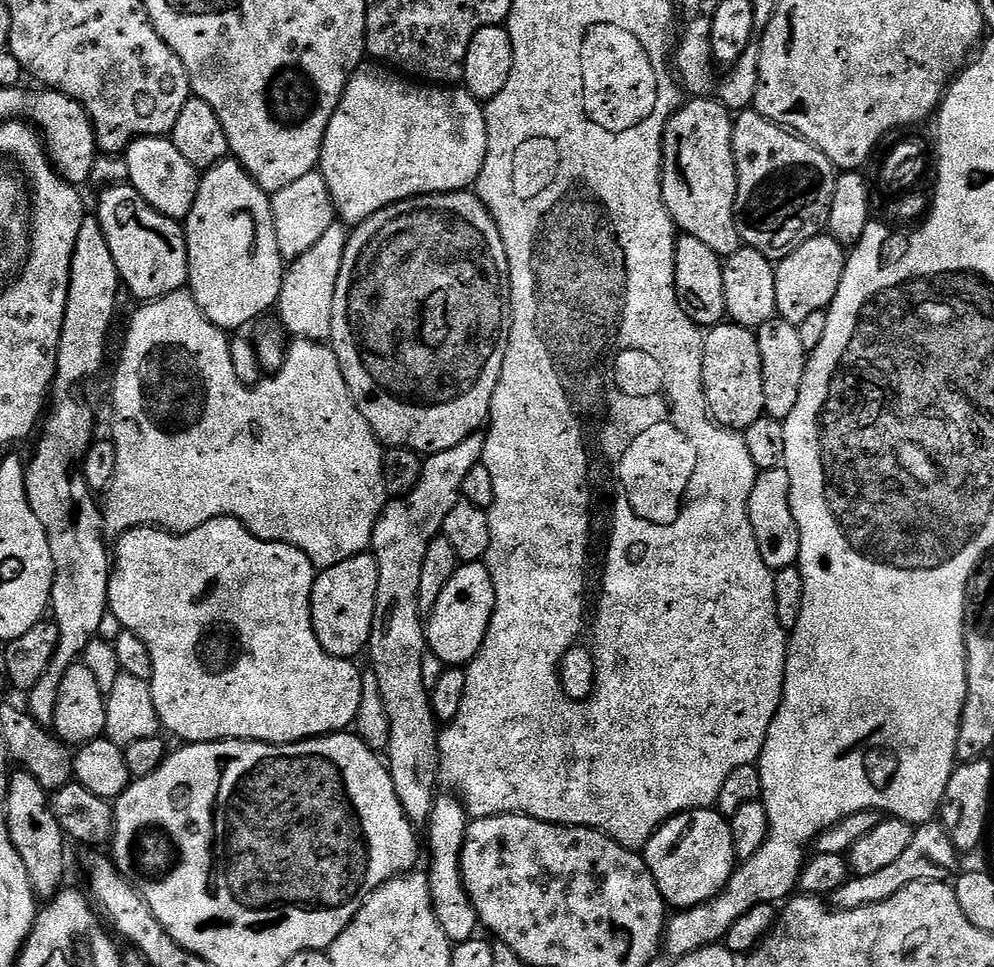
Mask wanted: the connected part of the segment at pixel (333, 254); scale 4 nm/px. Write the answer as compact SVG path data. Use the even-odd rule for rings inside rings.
M343 222L332 224L330 230L326 230L322 242L314 246L314 250L287 265L278 301L278 313L280 312L281 320L279 323L289 333L292 331L293 337L302 340L331 341L334 294L338 290L338 274L342 270L342 258L346 254L349 235L349 225Z

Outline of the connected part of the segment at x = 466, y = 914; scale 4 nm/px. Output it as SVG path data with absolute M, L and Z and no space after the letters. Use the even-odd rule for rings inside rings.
M441 791L430 810L430 818L426 825L426 831L428 831L426 856L427 852L429 856L426 875L428 877L430 902L434 910L434 918L438 922L438 926L442 926L446 938L451 940L453 945L473 939L478 932L476 911L470 902L470 896L466 894L460 870L462 846L464 845L469 823L470 817L468 811L464 809L462 801L453 795L451 791Z

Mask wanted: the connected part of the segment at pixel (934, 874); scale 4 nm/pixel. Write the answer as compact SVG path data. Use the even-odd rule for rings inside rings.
M933 822L919 825L913 831L910 846L906 846L906 851L891 866L878 870L878 874L852 876L842 886L838 886L836 892L832 893L831 907L836 910L858 910L862 906L886 902L886 898L894 898L894 894L898 894L898 890L902 890L914 882L951 881L958 872L956 859L958 859L956 847L943 824Z

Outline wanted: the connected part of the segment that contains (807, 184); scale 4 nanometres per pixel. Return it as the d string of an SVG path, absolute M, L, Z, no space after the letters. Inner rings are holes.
M745 110L735 117L732 149L738 182L736 229L747 247L779 262L794 254L802 242L827 229L838 169L822 150L787 128L771 124L755 110Z

